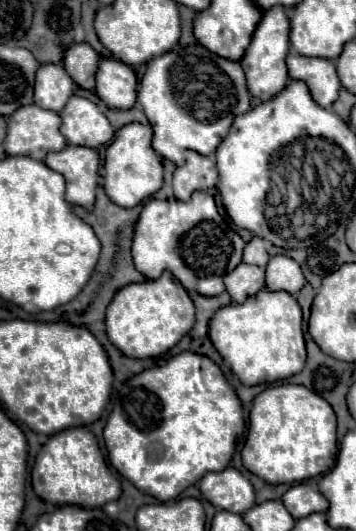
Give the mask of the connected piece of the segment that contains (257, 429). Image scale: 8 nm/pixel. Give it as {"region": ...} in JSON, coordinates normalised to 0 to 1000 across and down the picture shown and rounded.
{"region":[[[772,725],[733,736],[699,774],[699,819],[683,842],[683,876],[750,910],[840,910],[913,891],[947,861],[947,789],[930,763],[851,725]]]}

